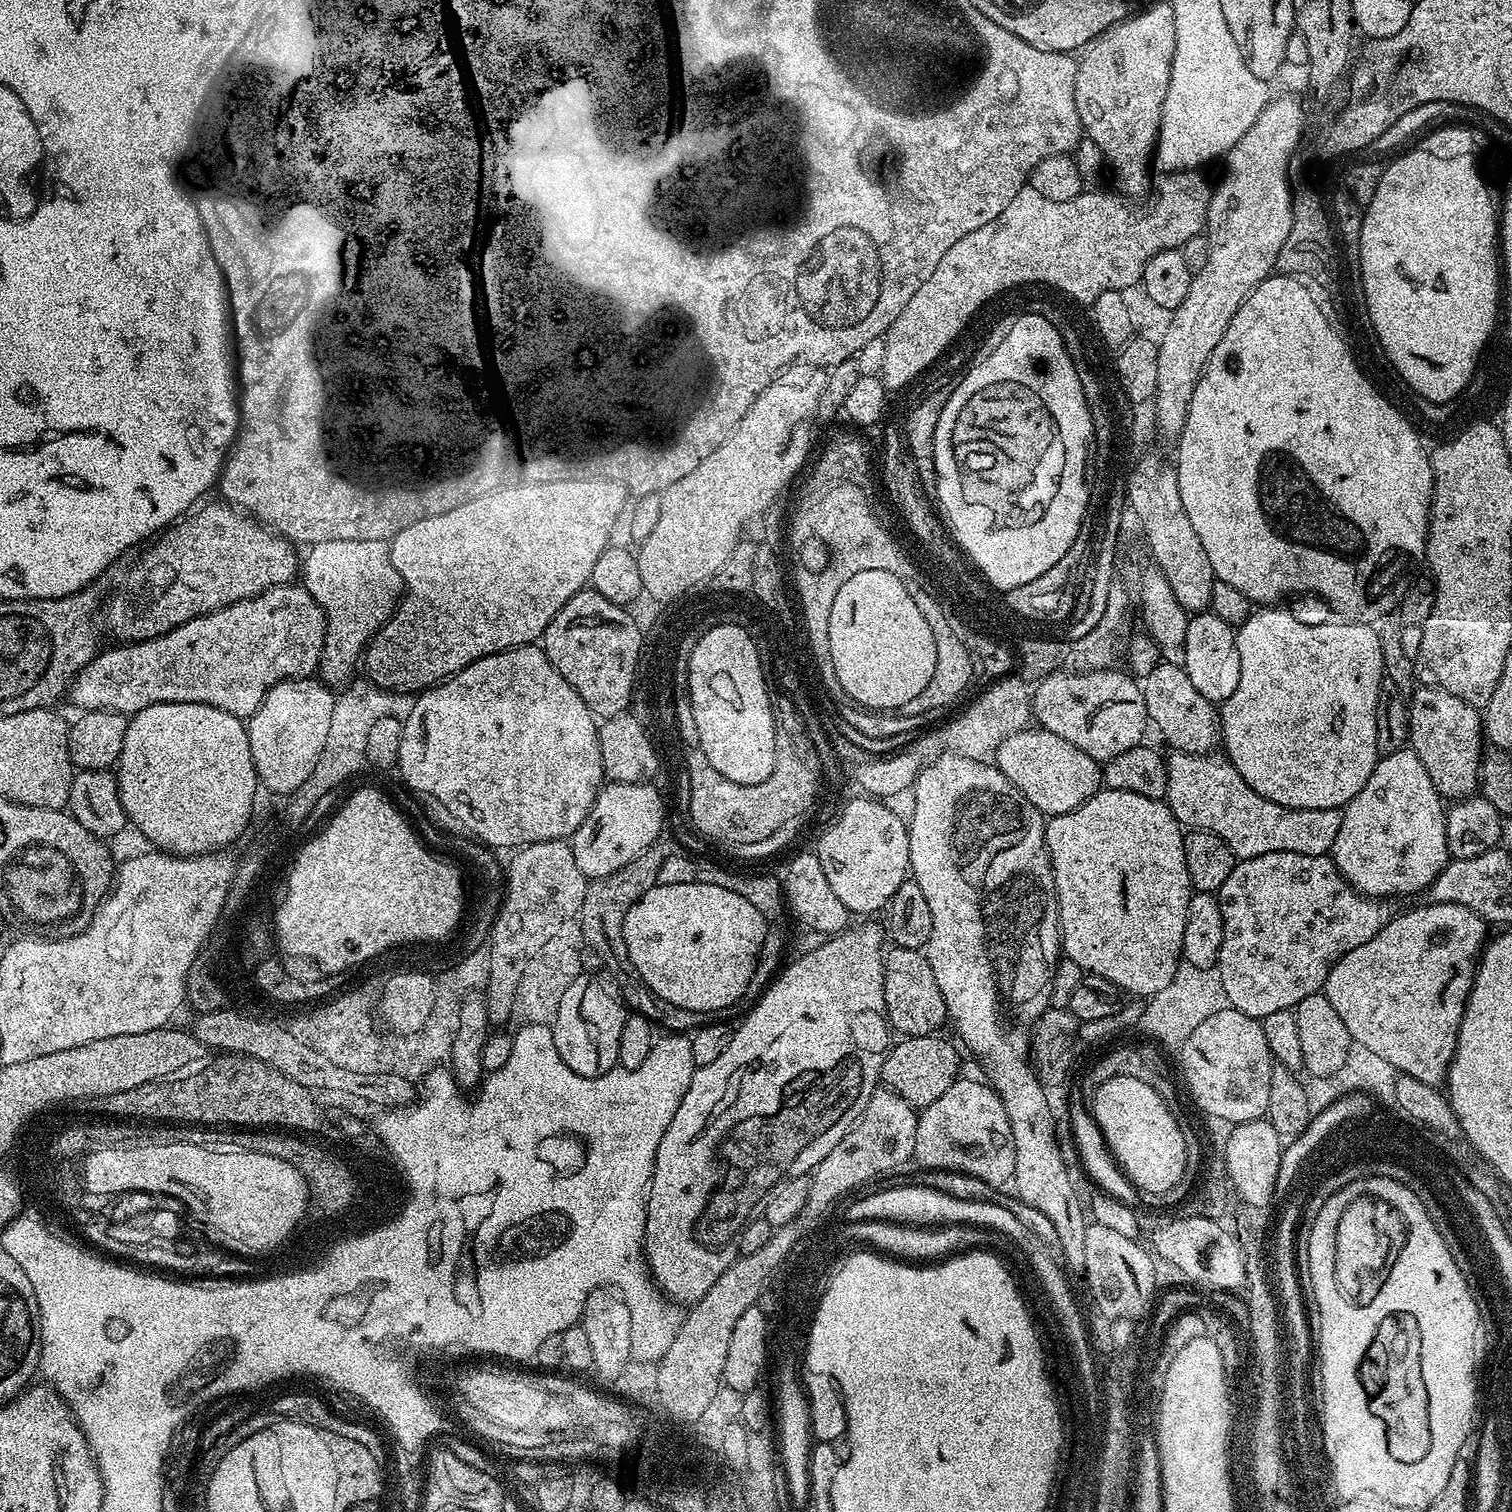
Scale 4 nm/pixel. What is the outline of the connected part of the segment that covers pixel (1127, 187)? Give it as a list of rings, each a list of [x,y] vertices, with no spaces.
[[[1171,3],[1152,4],[1145,12],[1140,12],[1137,16],[1129,15],[1091,40],[1083,49],[1084,57],[1079,57],[1076,66],[1074,98],[1083,135],[1087,139],[1089,136],[1093,146],[1104,155],[1105,162],[1116,175],[1115,187],[1128,198],[1147,197],[1154,184],[1154,180],[1148,177],[1148,163],[1153,163],[1156,139],[1160,136],[1162,106],[1166,102],[1166,90],[1170,86],[1175,45],[1176,31]]]

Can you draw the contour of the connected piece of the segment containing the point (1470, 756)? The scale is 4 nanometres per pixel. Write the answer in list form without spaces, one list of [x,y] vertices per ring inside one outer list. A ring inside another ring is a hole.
[[[1417,687],[1408,706],[1408,743],[1422,758],[1426,774],[1441,797],[1467,798],[1477,791],[1486,737],[1481,713],[1474,705],[1441,688]]]

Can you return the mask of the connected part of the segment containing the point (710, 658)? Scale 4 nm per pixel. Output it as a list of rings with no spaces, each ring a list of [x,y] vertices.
[[[718,624],[701,634],[693,646],[693,652],[689,654],[688,689],[695,725],[698,726],[698,742],[706,758],[710,758],[710,766],[714,766],[714,770],[718,770],[718,774],[730,782],[766,782],[776,765],[776,720],[771,710],[759,652],[753,638],[742,626]]]

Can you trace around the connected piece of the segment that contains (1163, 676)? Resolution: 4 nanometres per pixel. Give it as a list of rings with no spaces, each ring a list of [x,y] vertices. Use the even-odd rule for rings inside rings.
[[[1161,662],[1158,666],[1154,666],[1151,674],[1146,674],[1142,687],[1146,698],[1146,714],[1151,727],[1155,731],[1156,728],[1160,731],[1160,736],[1169,744],[1169,749],[1190,754],[1212,754],[1221,747],[1220,709],[1211,700],[1202,698],[1202,694],[1198,694],[1198,690],[1191,684],[1190,678],[1185,674],[1181,665]]]

